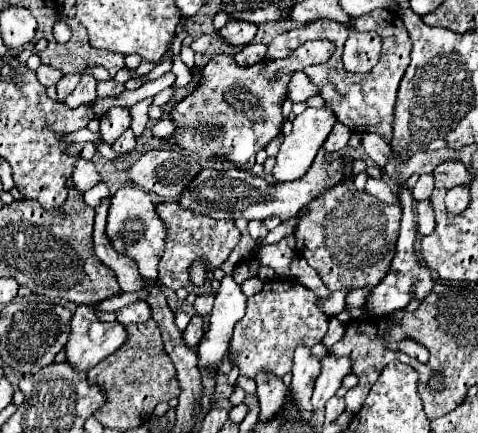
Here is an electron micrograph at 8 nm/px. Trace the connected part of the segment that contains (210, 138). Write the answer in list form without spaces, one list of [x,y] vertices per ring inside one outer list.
[[[307,41],[287,59],[259,61],[251,67],[237,65],[231,55],[215,55],[201,69],[201,83],[197,89],[171,109],[175,133],[165,141],[205,159],[223,157],[235,167],[249,171],[255,163],[257,151],[281,133],[285,121],[281,115],[281,103],[287,95],[289,75],[307,65],[325,63],[333,51],[335,45],[331,41]]]

